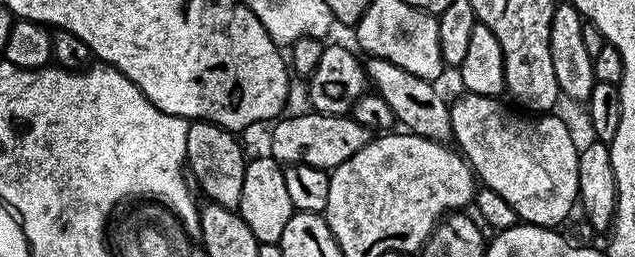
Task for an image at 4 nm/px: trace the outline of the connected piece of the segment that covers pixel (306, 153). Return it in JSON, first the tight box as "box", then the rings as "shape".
{"box":[270,112,372,172],"shape":[[[309,112],[302,115],[283,117],[273,123],[272,148],[270,157],[286,166],[296,163],[308,164],[327,172],[336,169],[348,156],[356,156],[360,148],[369,142],[372,134],[352,116],[320,114]]]}

